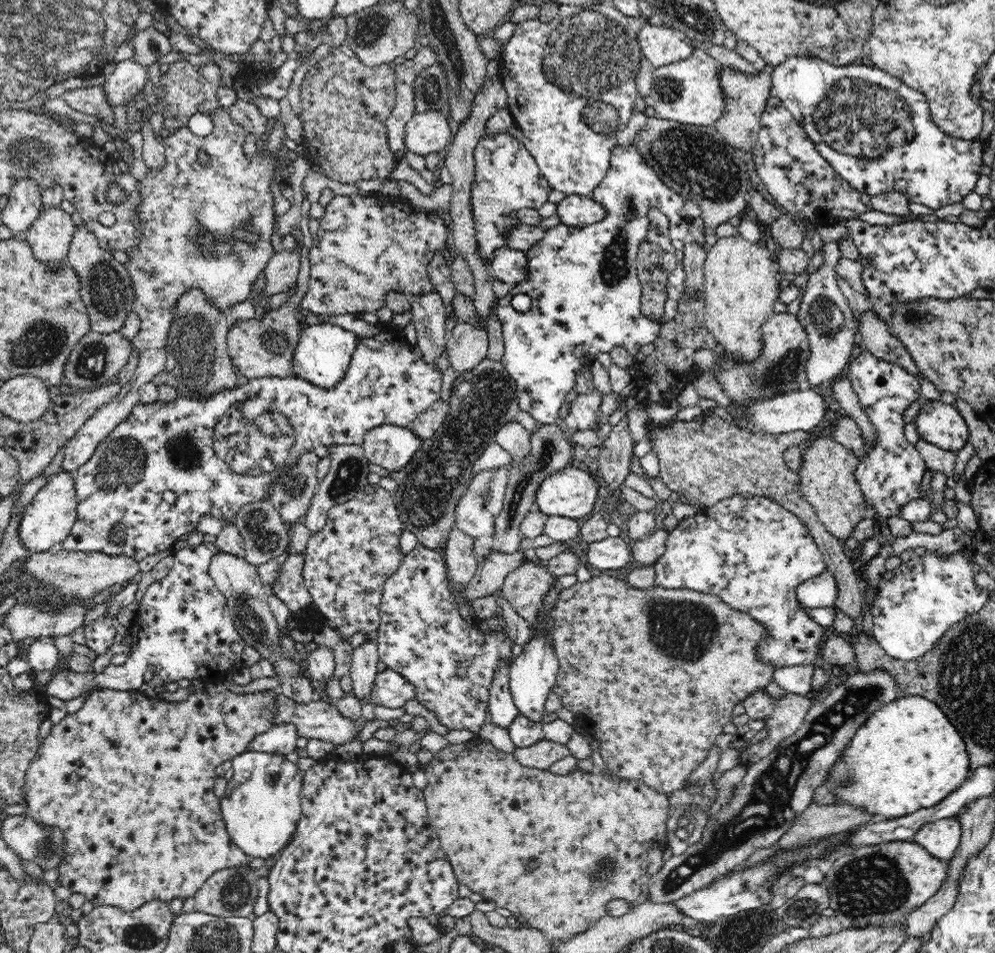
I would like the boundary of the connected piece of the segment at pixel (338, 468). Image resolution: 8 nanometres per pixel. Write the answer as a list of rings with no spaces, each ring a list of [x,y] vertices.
[[[330,444],[326,447],[331,466],[325,478],[320,482],[320,490],[318,490],[318,494],[315,494],[304,520],[306,527],[310,529],[311,535],[323,529],[328,510],[332,506],[351,500],[370,484],[368,482],[368,475],[371,473],[368,469],[370,462],[364,456],[361,445]]]

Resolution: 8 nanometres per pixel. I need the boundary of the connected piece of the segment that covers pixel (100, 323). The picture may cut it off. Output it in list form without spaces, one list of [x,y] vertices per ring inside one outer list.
[[[85,225],[75,227],[69,246],[66,264],[70,265],[80,281],[80,298],[86,305],[92,331],[100,334],[119,332],[128,314],[134,312],[134,283],[125,264],[120,263],[112,252],[100,247],[98,239]]]

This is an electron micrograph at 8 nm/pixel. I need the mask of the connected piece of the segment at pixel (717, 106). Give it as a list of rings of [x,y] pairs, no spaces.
[[[694,46],[688,58],[654,69],[650,94],[654,100],[654,116],[680,124],[714,126],[722,116],[725,105],[725,96],[719,81],[719,72],[723,68],[723,64],[704,49]]]

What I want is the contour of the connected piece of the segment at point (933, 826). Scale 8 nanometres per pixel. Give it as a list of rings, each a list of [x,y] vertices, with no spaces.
[[[954,817],[942,818],[926,823],[916,832],[915,838],[915,842],[934,857],[949,862],[960,846],[962,827]]]

